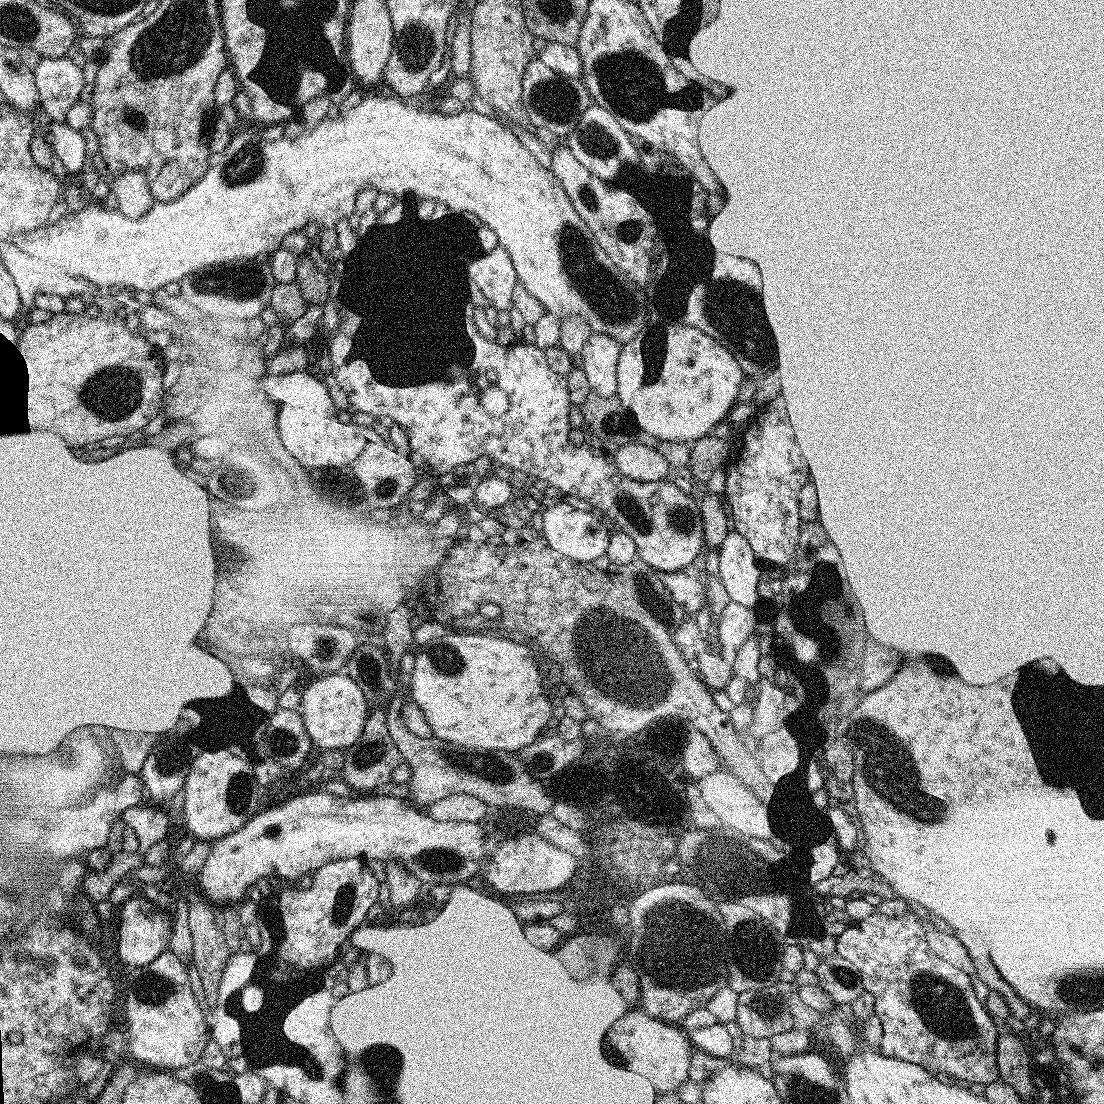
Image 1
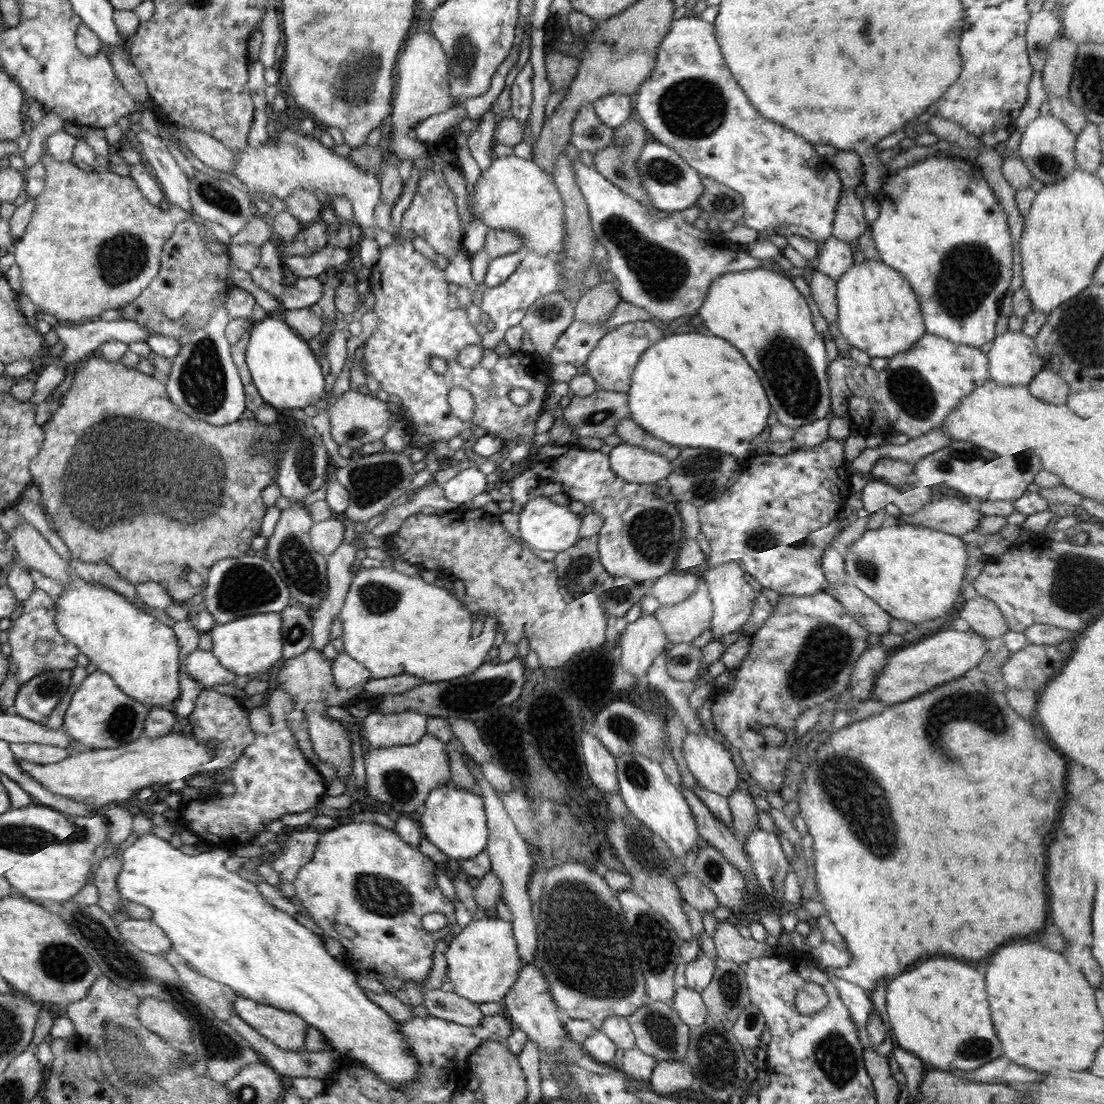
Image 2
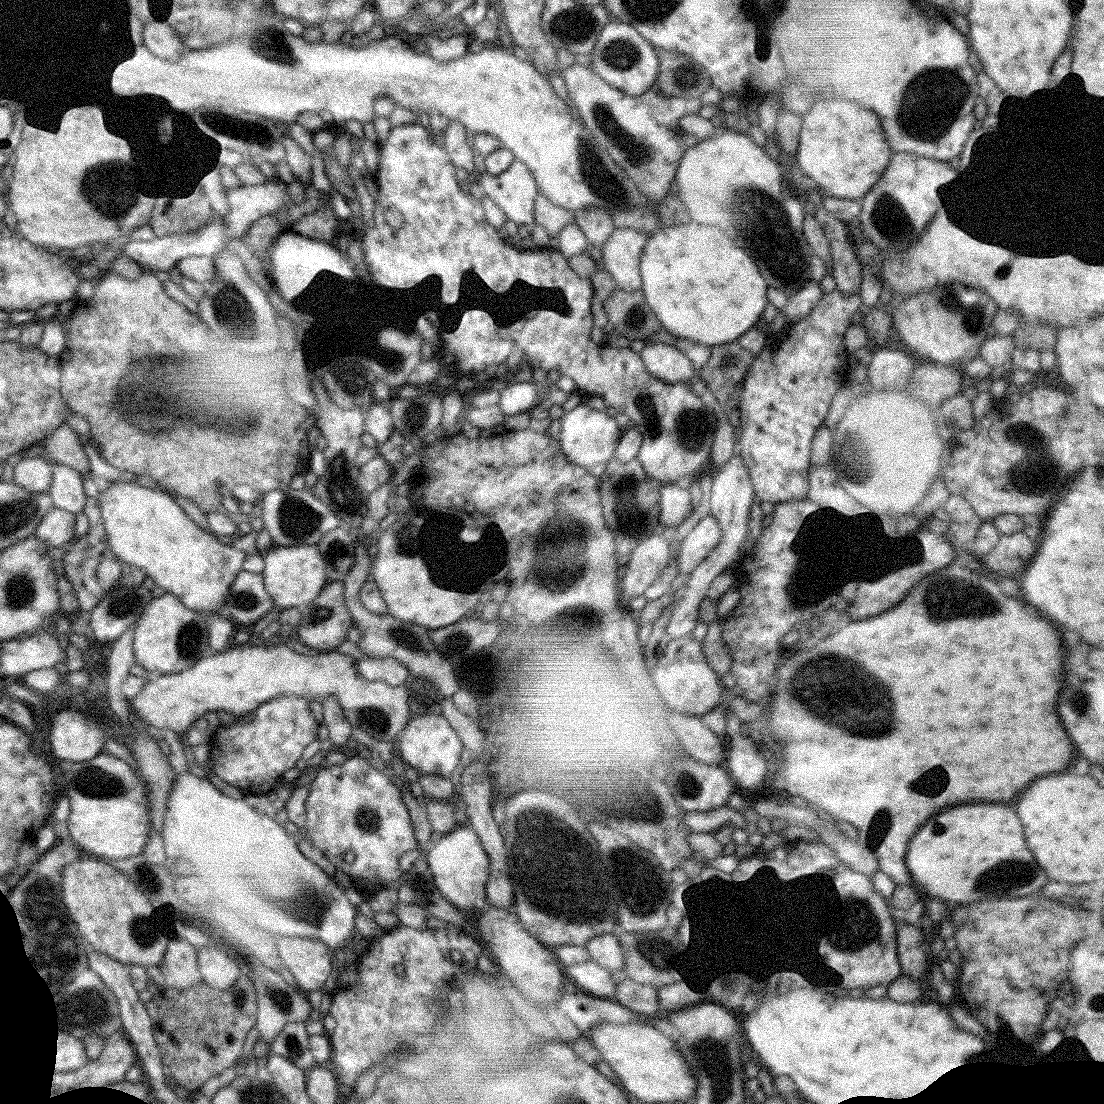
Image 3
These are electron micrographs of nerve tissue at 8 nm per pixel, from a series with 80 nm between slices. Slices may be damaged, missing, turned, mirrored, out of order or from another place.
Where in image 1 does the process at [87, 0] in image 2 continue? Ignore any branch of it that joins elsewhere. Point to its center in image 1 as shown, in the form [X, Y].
[70, 146]

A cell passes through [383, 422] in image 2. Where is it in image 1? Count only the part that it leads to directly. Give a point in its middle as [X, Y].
[387, 473]

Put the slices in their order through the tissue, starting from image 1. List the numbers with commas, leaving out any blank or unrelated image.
1, 3, 2

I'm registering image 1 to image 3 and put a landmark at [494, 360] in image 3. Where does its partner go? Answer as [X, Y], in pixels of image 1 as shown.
[464, 458]

